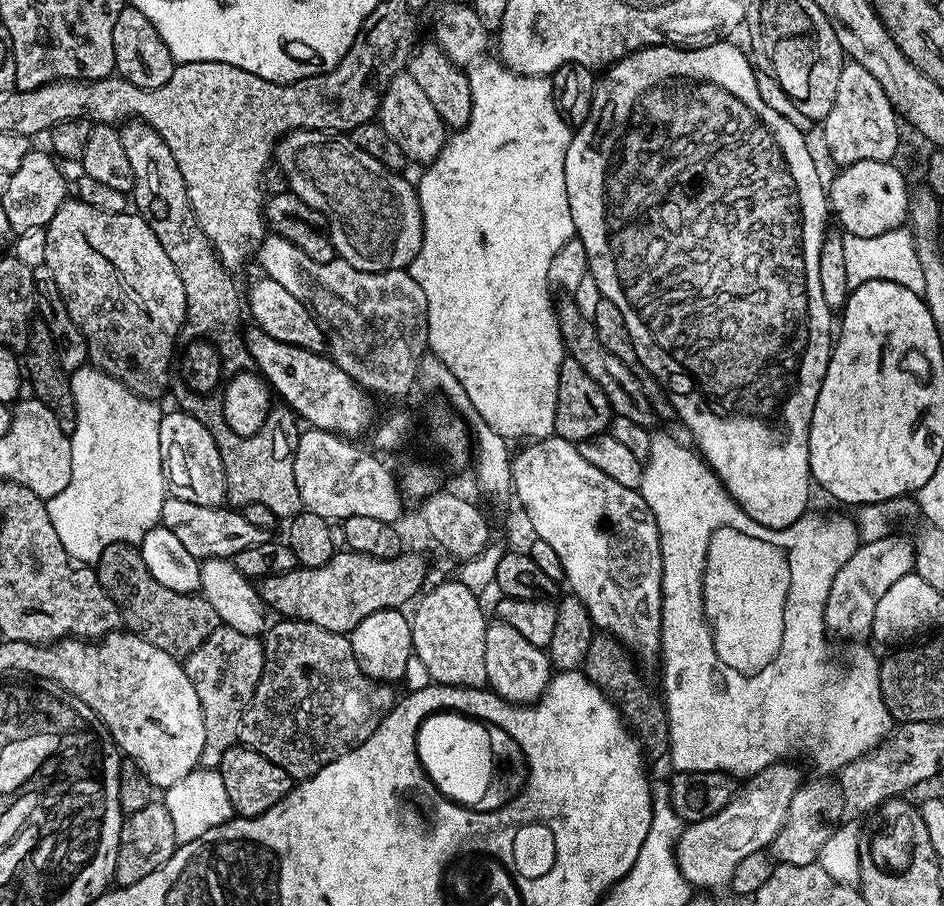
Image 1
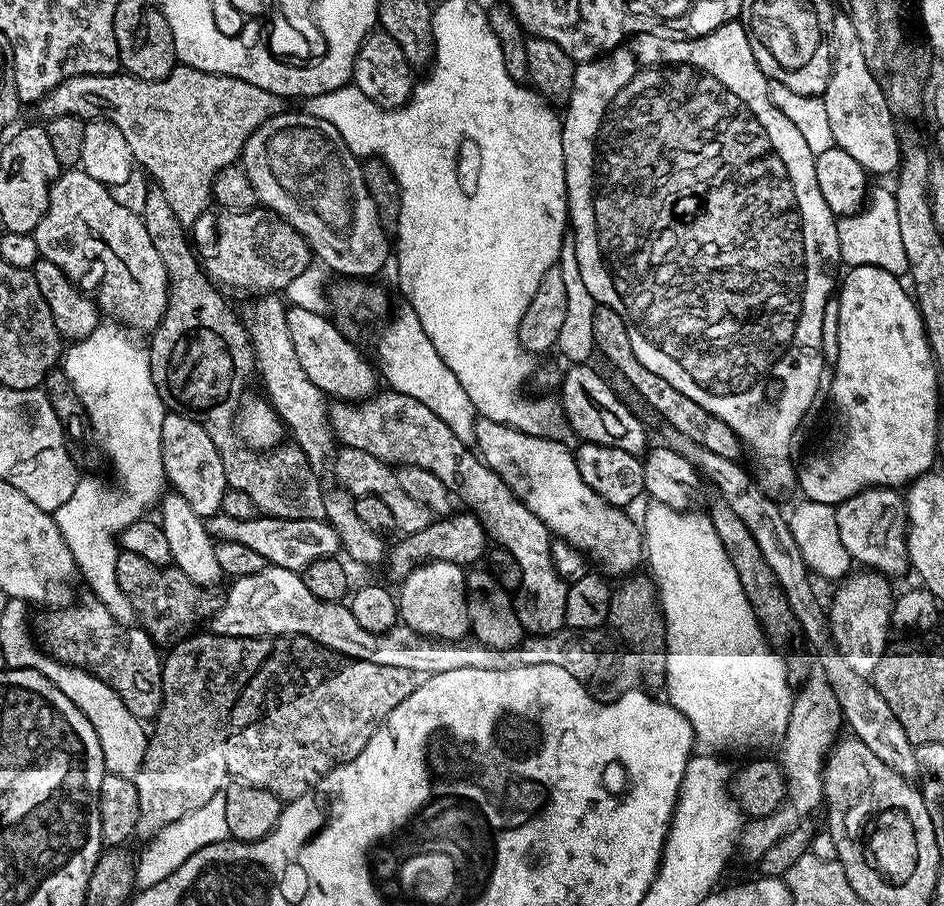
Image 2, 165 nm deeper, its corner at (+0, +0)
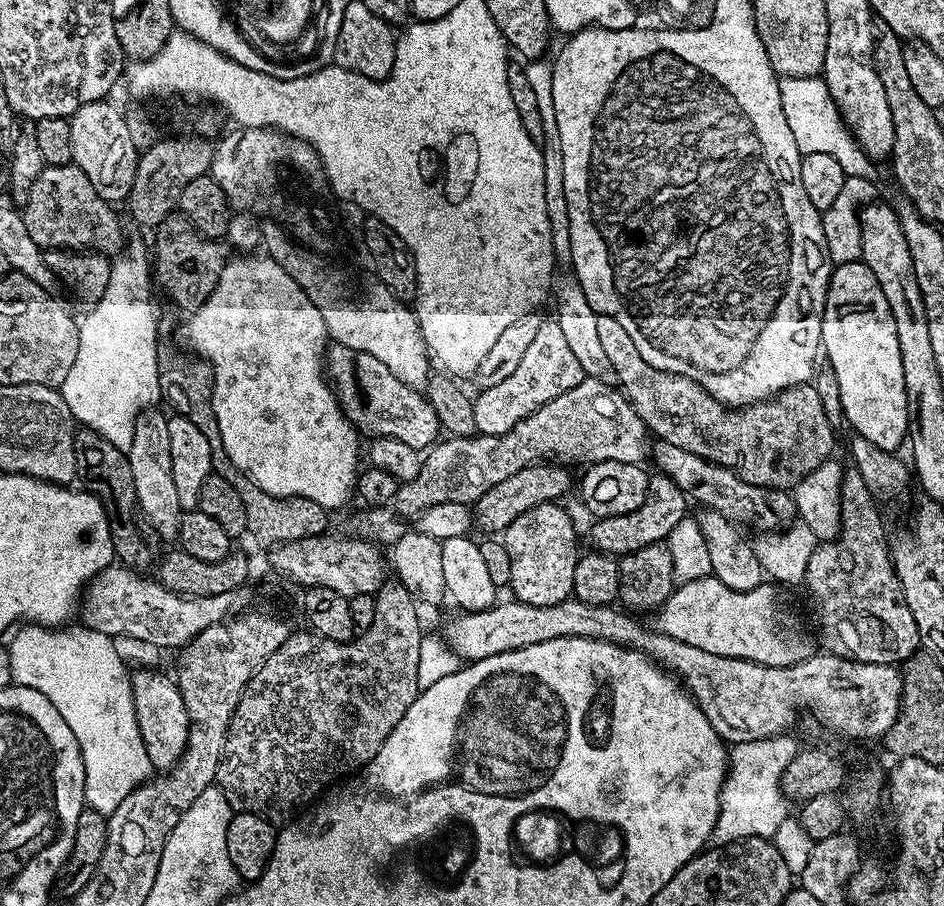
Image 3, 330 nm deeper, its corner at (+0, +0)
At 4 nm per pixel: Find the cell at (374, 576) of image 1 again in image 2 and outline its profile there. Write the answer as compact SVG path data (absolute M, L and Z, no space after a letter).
M467 510L433 519L426 530L418 530L418 534L410 534L400 538L396 545L386 552L386 569L396 582L402 581L416 569L419 564L429 564L432 560L454 562L461 566L476 566L485 559L490 548L490 537L482 522Z

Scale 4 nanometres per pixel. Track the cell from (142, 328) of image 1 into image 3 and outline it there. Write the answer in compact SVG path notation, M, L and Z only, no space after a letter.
M74 163L62 166L47 165L34 178L28 200L22 206L22 215L30 238L42 250L91 250L105 254L116 254L125 243L120 220L109 201L103 200L90 186L90 178Z

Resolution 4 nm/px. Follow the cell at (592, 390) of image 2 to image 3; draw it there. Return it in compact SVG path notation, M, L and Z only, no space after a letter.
M656 440L650 448L651 463L656 463L663 475L670 477L685 496L696 500L705 509L717 512L731 520L736 526L753 524L761 533L769 534L781 526L793 523L796 515L796 504L791 495L779 488L763 488L753 486L742 478L738 478L728 468L710 462L698 454L690 454L690 450L682 450L682 446L670 446L670 442Z

